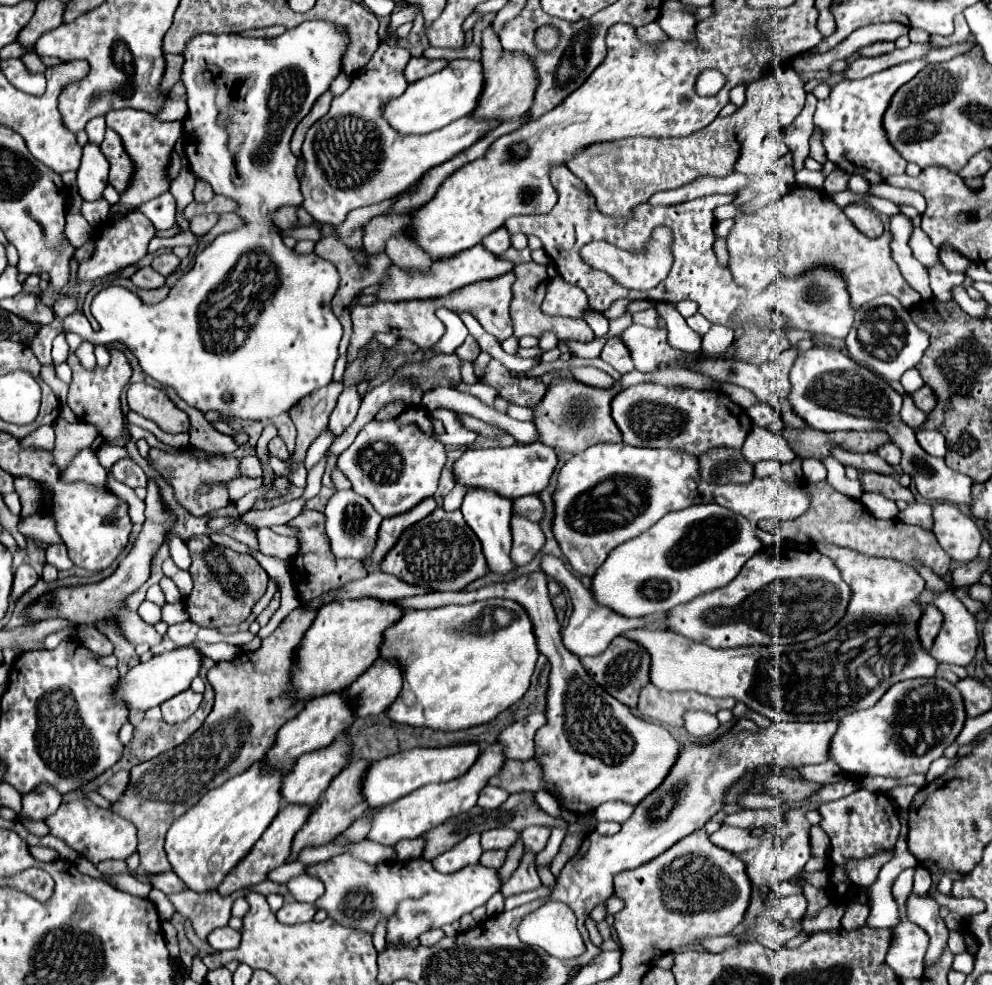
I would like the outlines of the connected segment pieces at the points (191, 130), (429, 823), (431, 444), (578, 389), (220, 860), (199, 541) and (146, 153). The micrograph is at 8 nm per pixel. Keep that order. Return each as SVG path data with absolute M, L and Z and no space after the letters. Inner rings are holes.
M304 21L300 23L298 27L292 27L288 29L284 35L280 37L274 37L274 39L248 39L248 37L242 37L242 35L210 35L210 33L202 33L202 35L196 35L188 45L186 45L186 51L184 51L184 57L186 57L186 63L182 67L182 81L186 85L186 95L188 95L188 115L186 115L186 121L184 121L184 131L186 131L186 157L190 161L190 167L192 167L192 173L202 179L202 181L208 181L214 189L216 195L226 195L228 199L232 199L238 209L234 211L240 219L242 219L242 225L238 225L236 229L232 231L226 231L226 233L220 233L202 253L196 255L196 261L194 261L194 267L184 273L176 285L170 289L168 297L164 301L160 301L158 305L144 305L132 291L128 291L126 287L106 287L102 289L94 301L92 301L92 315L96 317L96 321L100 323L100 331L94 333L94 337L90 339L90 343L94 345L108 345L108 343L114 343L114 341L122 341L128 345L128 349L138 357L138 363L140 367L144 369L146 375L150 375L152 379L156 379L160 385L164 387L174 387L176 393L192 407L200 409L200 411L210 411L210 409L216 409L220 411L224 417L230 417L230 419L270 419L274 415L280 415L284 411L288 411L296 401L300 401L302 397L310 395L312 391L316 389L322 389L326 387L330 381L332 381L332 371L334 371L334 363L338 359L338 343L342 339L342 325L340 321L336 319L336 315L332 313L332 307L330 307L330 301L332 297L336 295L338 287L340 287L340 275L338 275L338 269L310 253L310 255L298 255L294 249L288 249L284 245L284 239L282 235L278 233L278 227L276 223L272 221L272 213L284 205L294 205L294 207L300 207L304 197L300 193L300 183L298 183L298 175L296 175L296 167L298 167L298 161L296 161L296 155L290 151L290 139L292 139L292 133L296 129L296 125L308 115L308 111L312 109L314 101L328 91L330 83L336 79L336 75L342 71L342 59L344 59L344 53L348 49L348 31L336 23L328 23L328 21ZM218 89L232 89L232 101L228 99L220 99L218 97ZM230 393L230 403L224 399L224 395Z
M494 741L480 753L478 761L472 765L472 769L468 769L468 773L464 773L464 777L458 777L456 781L448 781L448 783L424 785L424 787L416 789L414 793L410 793L408 797L402 797L402 799L378 809L372 817L372 829L368 833L368 839L374 843L380 843L380 845L394 845L400 839L420 837L422 833L434 829L436 825L444 823L446 819L470 811L476 805L478 795L486 787L488 779L492 775L496 775L504 767L504 763L506 763L504 745L500 741Z
M406 407L400 417L388 421L370 421L354 443L338 455L338 467L352 481L352 491L364 495L382 517L410 511L422 499L434 495L444 463L446 449L434 437L434 425L424 407Z
M554 379L548 385L542 401L532 407L532 423L536 425L538 441L570 455L576 455L588 449L588 445L596 443L620 443L622 433L610 415L612 397L616 397L620 389L620 383L614 383L610 389L598 389L576 379Z
M256 761L244 773L230 777L218 789L208 791L168 829L168 861L188 889L198 893L218 889L222 879L238 865L278 815L282 807L280 789L286 775L280 769L264 773L264 767L264 761Z
M198 535L186 541L188 549L192 549L192 581L194 589L184 599L190 621L200 627L224 627L224 625L240 625L252 613L256 601L264 595L268 575L258 565L252 555L236 553L232 549L214 545L208 535Z
M112 109L112 113L106 113L106 123L110 129L114 129L122 137L124 149L130 155L132 165L134 165L134 177L132 177L134 181L120 195L118 205L136 207L168 191L172 183L172 177L170 177L172 151L174 151L178 137L182 135L180 121L174 121L174 123L158 121L154 115L138 111L138 109Z

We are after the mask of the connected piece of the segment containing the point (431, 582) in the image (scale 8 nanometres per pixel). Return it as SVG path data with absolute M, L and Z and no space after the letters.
M438 507L434 513L414 523L400 535L398 543L380 563L380 571L434 591L460 591L470 581L484 577L488 573L488 565L478 537L472 533L472 529L468 529L462 513L444 511Z

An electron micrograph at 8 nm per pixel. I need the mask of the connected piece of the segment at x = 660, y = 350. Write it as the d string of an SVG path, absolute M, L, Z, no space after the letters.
M630 325L618 339L628 347L630 357L638 371L654 371L660 367L670 367L678 359L684 359L684 351L676 351L668 345L666 331L648 329L642 325Z

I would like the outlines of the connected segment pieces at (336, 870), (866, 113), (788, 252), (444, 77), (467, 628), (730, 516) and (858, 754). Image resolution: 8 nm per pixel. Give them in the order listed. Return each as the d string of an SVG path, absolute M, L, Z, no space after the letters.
M340 853L328 861L308 865L306 873L318 877L326 885L326 893L316 901L316 909L326 909L328 917L340 925L362 929L366 933L374 933L380 917L388 917L390 945L408 945L424 931L458 921L464 913L472 913L476 907L486 905L486 901L502 887L498 871L484 867L482 863L444 875L422 857L370 865L350 857L350 853Z
M910 61L896 65L892 69L884 69L860 81L842 81L832 87L830 95L818 103L814 113L814 125L822 131L822 145L826 149L826 157L844 169L850 175L862 175L868 183L876 185L886 181L890 175L902 175L906 169L904 157L890 145L882 117L890 105L890 97L908 83L918 71L924 69L924 61Z
M796 187L786 197L758 209L754 215L744 215L736 219L728 235L730 251L730 271L734 281L750 291L764 291L776 277L798 277L802 271L814 265L832 265L838 269L850 289L854 307L872 301L878 295L894 295L898 301L910 309L922 301L902 277L896 261L890 255L890 233L882 233L876 239L864 237L836 207L826 193L806 187Z
M474 59L450 61L442 71L424 77L422 81L410 83L402 97L392 99L384 109L384 119L400 133L432 133L446 127L448 123L470 115L484 91L482 63Z
M488 599L470 605L446 605L426 611L406 611L404 617L386 631L380 657L400 661L404 687L388 709L388 717L396 723L412 727L430 727L440 731L458 731L488 723L498 713L524 697L538 661L538 645L532 621L526 609L510 599Z
M716 503L692 505L684 511L672 511L664 515L658 523L654 523L636 539L612 549L604 565L592 577L592 593L600 605L610 607L616 613L622 613L624 617L664 615L676 605L688 603L698 595L728 585L740 573L742 565L760 549L762 541L756 537L756 529L742 515L736 515Z
M938 677L900 681L892 685L888 693L874 707L864 711L852 711L840 719L840 727L832 739L830 759L834 759L844 771L850 771L858 779L868 775L908 777L912 773L926 773L930 763L942 757L944 749L956 741L956 737L964 727L964 721L966 721L964 701L956 685Z

